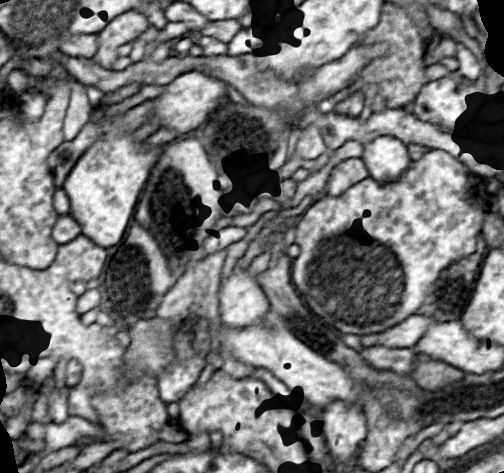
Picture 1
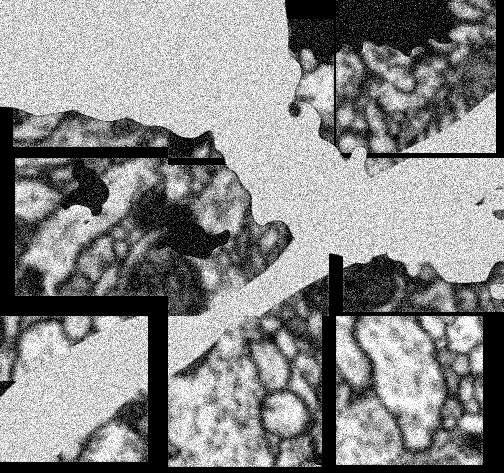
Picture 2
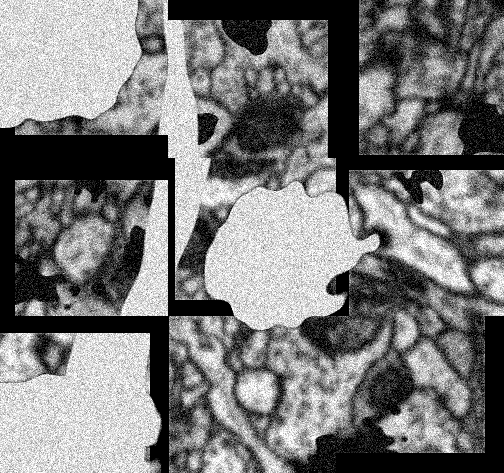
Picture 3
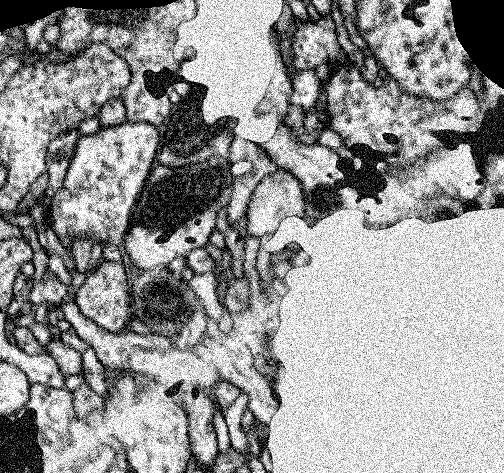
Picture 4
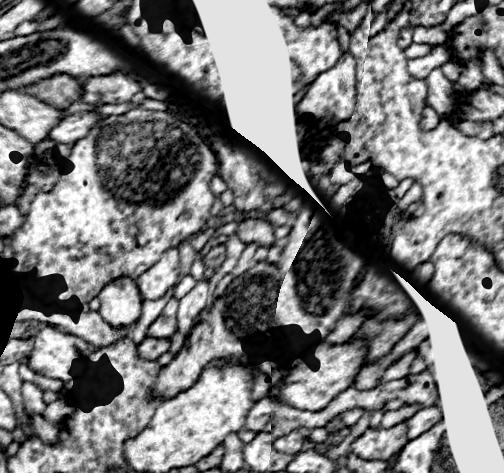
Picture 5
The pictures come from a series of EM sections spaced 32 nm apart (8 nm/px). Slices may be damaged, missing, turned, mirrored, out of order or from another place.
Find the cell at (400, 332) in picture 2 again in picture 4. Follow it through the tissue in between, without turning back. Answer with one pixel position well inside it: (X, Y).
(153, 430)

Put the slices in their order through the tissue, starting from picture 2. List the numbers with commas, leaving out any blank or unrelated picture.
2, 5, 1, 3, 4

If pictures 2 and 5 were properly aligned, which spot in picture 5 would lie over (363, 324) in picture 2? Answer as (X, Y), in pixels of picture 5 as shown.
(222, 364)

